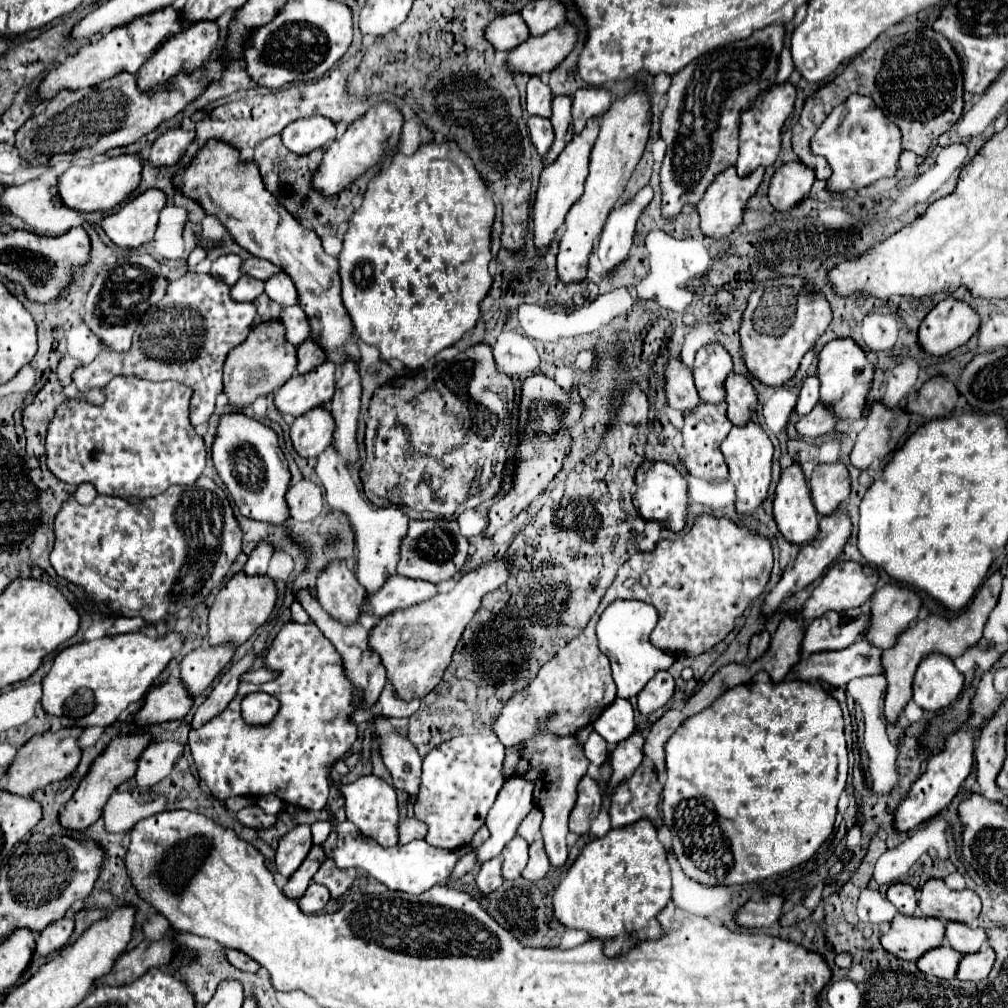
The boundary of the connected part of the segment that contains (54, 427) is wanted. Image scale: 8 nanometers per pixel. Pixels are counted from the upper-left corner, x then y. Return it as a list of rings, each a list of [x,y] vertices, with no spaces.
[[[114,377],[106,387],[106,403],[102,407],[68,399],[64,401],[48,425],[46,451],[50,471],[64,483],[92,483],[102,495],[116,497],[154,497],[170,485],[192,485],[206,467],[206,447],[202,437],[190,425],[188,409],[192,387],[178,381],[146,381],[138,377]]]

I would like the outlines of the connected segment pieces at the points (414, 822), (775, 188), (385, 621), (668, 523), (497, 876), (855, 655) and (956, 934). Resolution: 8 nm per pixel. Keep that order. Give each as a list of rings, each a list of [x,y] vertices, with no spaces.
[[[400,819],[400,843],[410,843],[414,839],[424,839],[428,827],[418,819]]]
[[[796,161],[780,167],[770,183],[770,205],[778,213],[788,213],[808,197],[812,183],[814,171],[810,171],[810,167],[806,167],[804,163]]]
[[[506,557],[492,559],[462,575],[462,579],[448,593],[438,593],[422,603],[402,611],[392,611],[380,619],[370,631],[370,647],[382,657],[388,679],[392,679],[398,697],[404,701],[422,699],[442,679],[452,661],[454,647],[458,645],[468,621],[478,611],[482,597],[498,589],[510,577],[510,561]]]
[[[648,461],[642,463],[642,469],[638,469],[636,475],[638,491],[634,495],[634,505],[640,511],[642,519],[646,521],[658,521],[664,529],[670,529],[674,533],[680,533],[686,527],[688,517],[688,489],[686,479],[676,471],[674,465],[662,463],[662,461]]]
[[[494,857],[490,861],[486,861],[482,865],[482,869],[478,871],[476,875],[476,885],[482,893],[490,893],[490,891],[496,891],[500,885],[502,885],[502,873],[500,873],[500,859]]]
[[[858,639],[840,651],[814,653],[800,661],[794,669],[798,679],[820,679],[832,687],[844,687],[856,677],[882,673],[880,655],[882,651],[878,651],[878,647],[870,647],[870,643],[862,643],[862,639]]]
[[[948,921],[946,923],[946,945],[954,947],[962,955],[968,955],[968,953],[978,951],[982,945],[986,945],[986,933],[982,927],[970,929],[962,923]]]

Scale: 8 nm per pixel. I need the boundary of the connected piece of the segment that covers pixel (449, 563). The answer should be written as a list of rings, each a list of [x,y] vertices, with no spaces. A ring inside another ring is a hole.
[[[410,519],[408,533],[400,545],[400,563],[396,571],[402,577],[440,583],[444,579],[450,579],[454,573],[462,569],[466,555],[468,555],[468,539],[460,535],[456,521],[446,521],[446,519],[414,521]]]

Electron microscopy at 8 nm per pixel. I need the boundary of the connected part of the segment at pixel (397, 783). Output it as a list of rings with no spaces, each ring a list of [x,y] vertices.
[[[384,717],[374,719],[374,727],[380,739],[384,765],[392,773],[394,787],[416,797],[420,789],[420,765],[422,765],[416,747],[406,737],[402,737]]]

